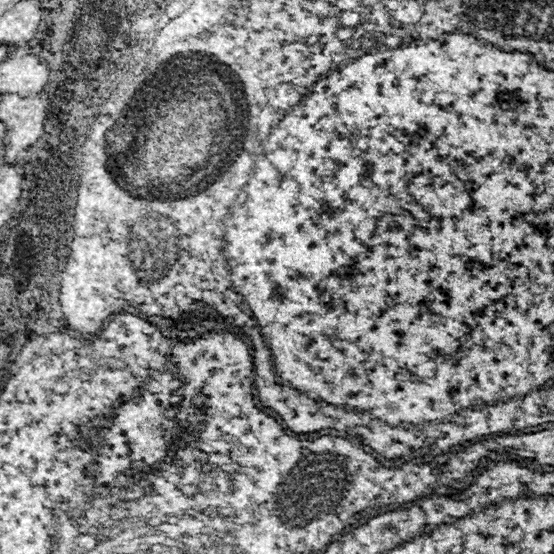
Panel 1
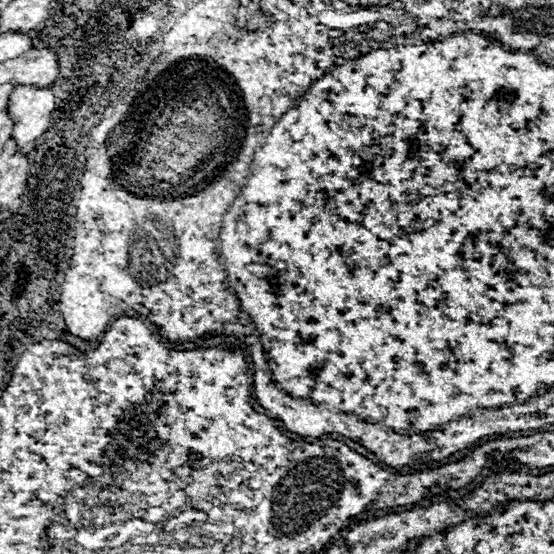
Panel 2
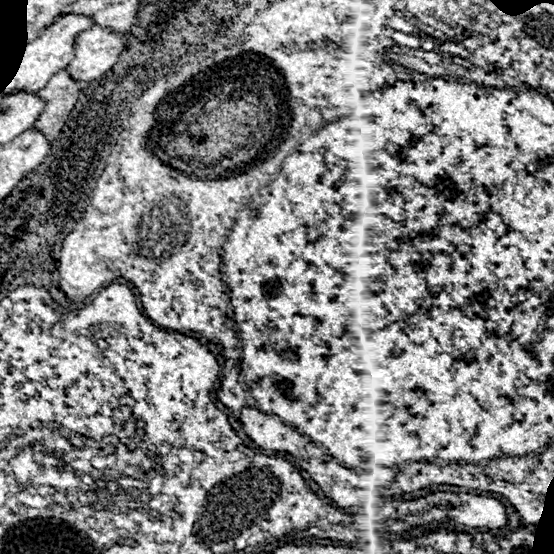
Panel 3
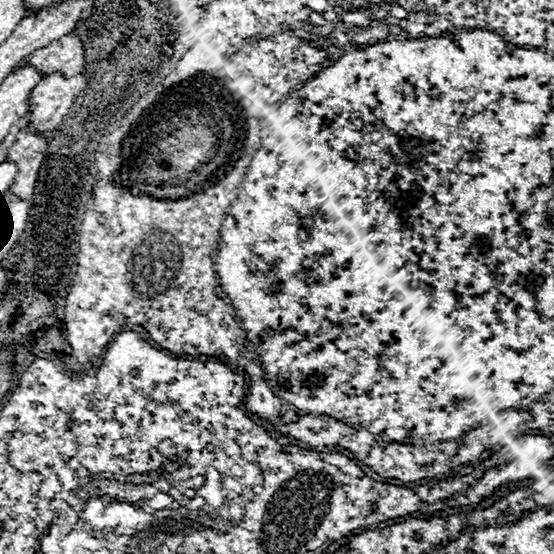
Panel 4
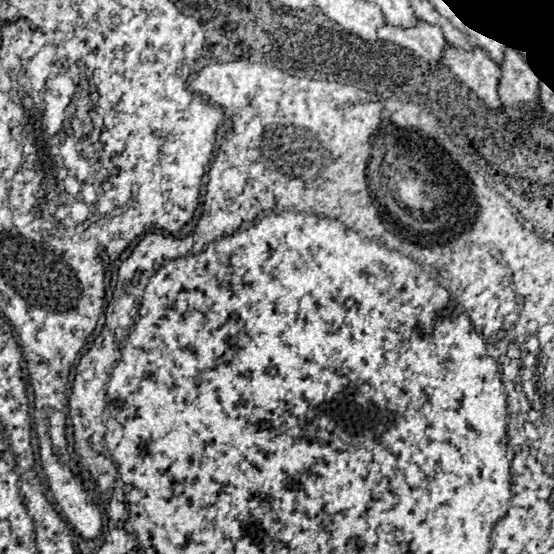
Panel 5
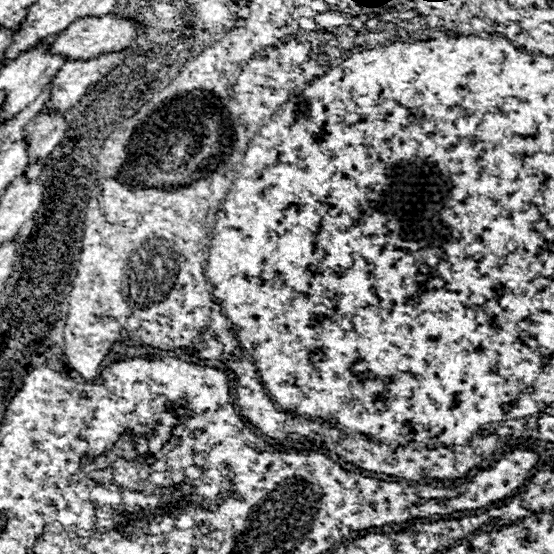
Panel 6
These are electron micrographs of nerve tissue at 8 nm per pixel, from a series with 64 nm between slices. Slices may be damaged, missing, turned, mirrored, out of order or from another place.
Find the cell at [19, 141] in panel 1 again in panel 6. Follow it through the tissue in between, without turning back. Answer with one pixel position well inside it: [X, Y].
[69, 86]

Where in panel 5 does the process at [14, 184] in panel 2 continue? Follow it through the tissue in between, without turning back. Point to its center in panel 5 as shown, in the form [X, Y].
[427, 43]

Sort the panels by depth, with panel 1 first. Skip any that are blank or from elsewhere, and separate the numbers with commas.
1, 2, 3, 4, 5, 6

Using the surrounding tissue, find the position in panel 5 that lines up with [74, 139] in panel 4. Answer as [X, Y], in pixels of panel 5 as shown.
[428, 78]

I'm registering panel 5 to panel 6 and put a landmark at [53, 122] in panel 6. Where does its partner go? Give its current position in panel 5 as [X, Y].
[443, 61]

